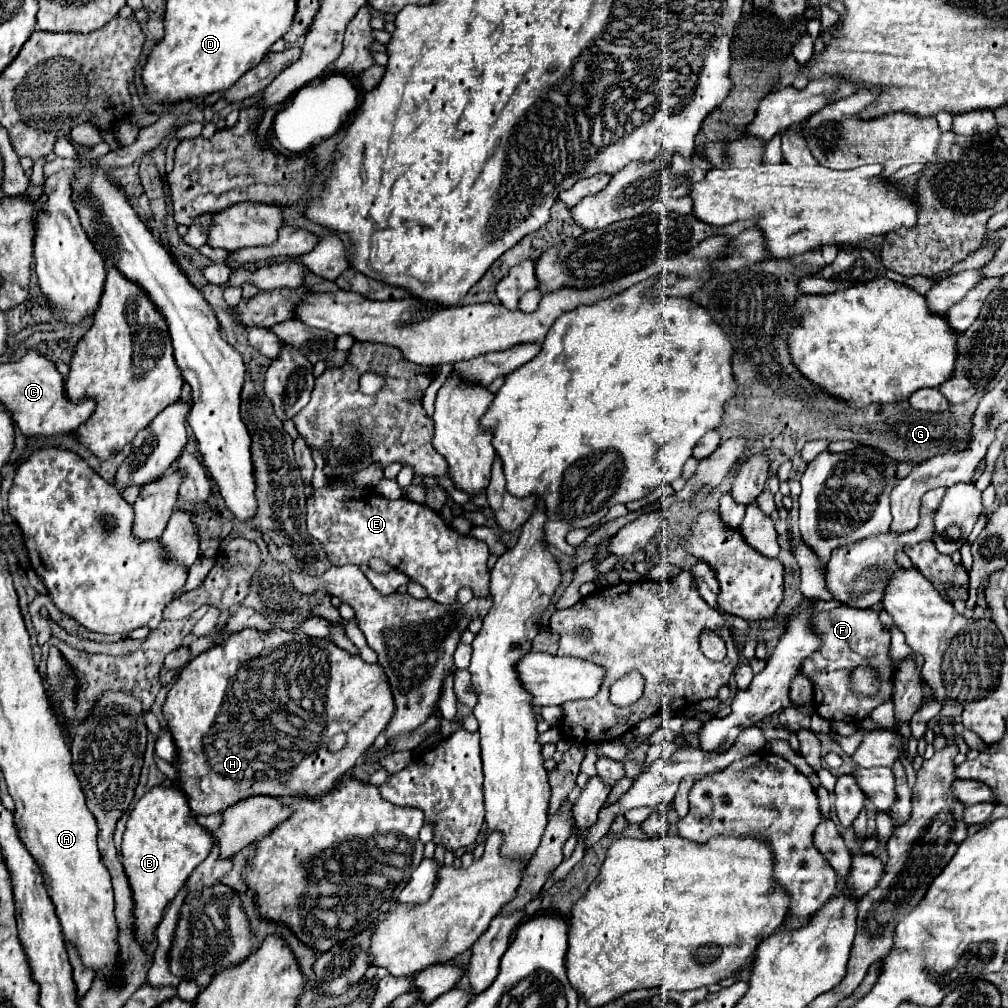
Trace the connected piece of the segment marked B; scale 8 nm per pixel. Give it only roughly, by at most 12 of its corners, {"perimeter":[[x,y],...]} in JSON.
{"perimeter":[[156,786],[126,824],[120,862],[136,938],[214,840],[176,786]]}

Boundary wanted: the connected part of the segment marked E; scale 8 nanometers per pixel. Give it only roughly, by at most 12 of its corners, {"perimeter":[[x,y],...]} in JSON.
{"perimeter":[[348,488],[308,498],[330,564],[382,558],[454,604],[488,596],[488,546],[432,508]]}

